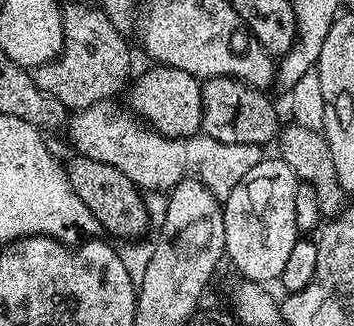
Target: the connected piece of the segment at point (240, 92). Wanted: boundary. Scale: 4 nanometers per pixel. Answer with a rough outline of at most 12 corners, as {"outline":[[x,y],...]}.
{"outline":[[221,76],[201,81],[202,132],[266,146],[274,100]]}

